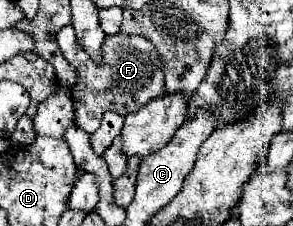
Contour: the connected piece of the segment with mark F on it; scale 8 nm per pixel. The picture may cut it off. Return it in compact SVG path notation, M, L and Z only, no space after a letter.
M65 26L57 34L57 44L63 52L63 56L77 68L79 82L73 92L75 102L75 122L85 132L93 134L99 128L101 116L107 110L113 110L121 116L127 112L135 112L141 106L145 106L149 100L163 94L163 72L161 72L161 60L153 48L153 44L147 38L141 36L127 36L127 34L115 34L107 36L103 44L103 64L97 66L91 62L85 50L77 46L75 32L71 26Z

